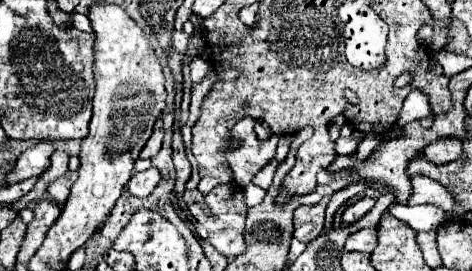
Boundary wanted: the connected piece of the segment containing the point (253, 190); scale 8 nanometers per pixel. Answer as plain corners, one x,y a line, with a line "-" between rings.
254,183
246,185
246,187
244,187
244,203
246,203
246,207
256,207
256,205
260,205
262,199
264,199
264,195
266,195
266,191
264,191
262,187
258,187
258,185
254,185

